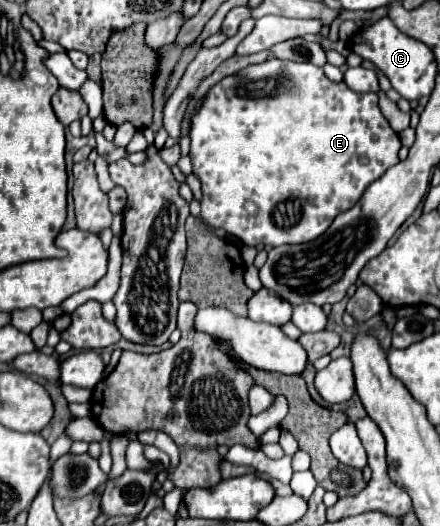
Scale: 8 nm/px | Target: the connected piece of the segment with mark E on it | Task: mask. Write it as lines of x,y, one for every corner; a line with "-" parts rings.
267,58
261,64
253,64
247,66
245,70
233,74
233,76
225,76
221,82
217,82
215,86
209,88
209,92
203,98
201,108
197,110
197,114
191,120
191,164
193,164
193,174
199,178
201,182
201,190
203,190
203,198
201,198
201,216
203,220
213,226
213,228
223,228
227,230
227,234
239,238
243,244
247,246
281,246
281,244
303,244
303,242
311,242
317,236
321,236
333,222
333,218
339,212
349,210
365,192
365,188
381,178
381,174
395,166
399,162
399,148
401,148
401,140
397,136
397,132
389,126
389,122
383,118
379,106
377,106
377,94
373,92
353,92
345,82
337,82
335,86
331,84
333,80
329,80
323,74
323,68
319,66
311,66
309,62
291,62
291,60
277,60
277,58

